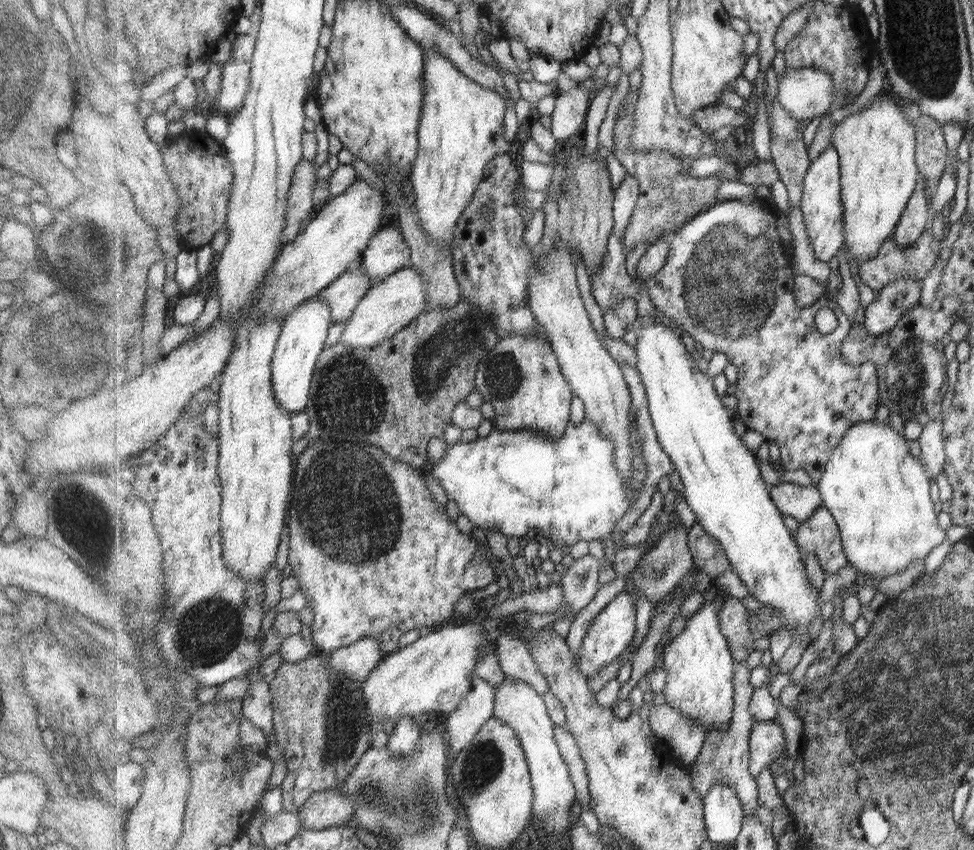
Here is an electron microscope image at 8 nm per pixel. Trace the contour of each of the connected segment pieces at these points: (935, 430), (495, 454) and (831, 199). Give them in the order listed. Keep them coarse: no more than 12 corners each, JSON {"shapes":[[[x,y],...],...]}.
{"shapes":[[[941,418],[924,427],[921,462],[931,479],[947,460]],[[587,420],[503,432],[423,471],[475,527],[559,548],[610,536],[633,500]],[[840,154],[809,167],[800,206],[815,256],[845,244]]]}

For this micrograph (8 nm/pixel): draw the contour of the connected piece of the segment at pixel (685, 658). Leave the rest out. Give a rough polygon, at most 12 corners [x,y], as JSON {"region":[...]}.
{"region":[[717,600],[663,653],[666,702],[729,730],[737,662]]}

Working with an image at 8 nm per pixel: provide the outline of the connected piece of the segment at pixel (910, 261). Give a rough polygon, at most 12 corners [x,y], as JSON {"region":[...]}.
{"region":[[928,229],[919,241],[885,240],[859,266],[862,282],[879,297],[899,277],[923,277],[939,258],[941,242]]}

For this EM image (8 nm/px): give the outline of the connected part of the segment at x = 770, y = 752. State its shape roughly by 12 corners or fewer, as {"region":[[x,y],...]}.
{"region":[[755,721],[750,770],[759,776],[783,754],[777,721]]}

